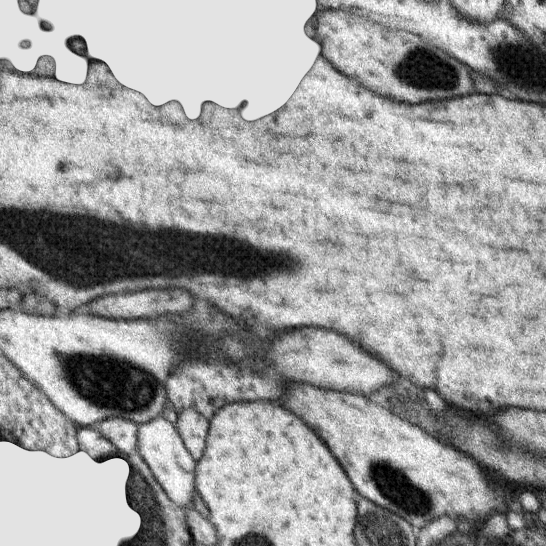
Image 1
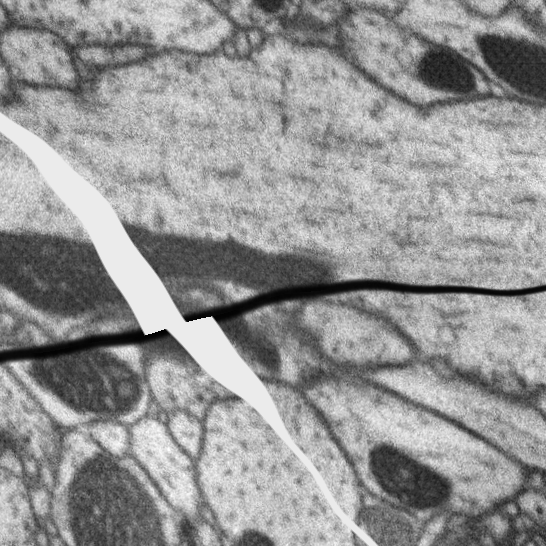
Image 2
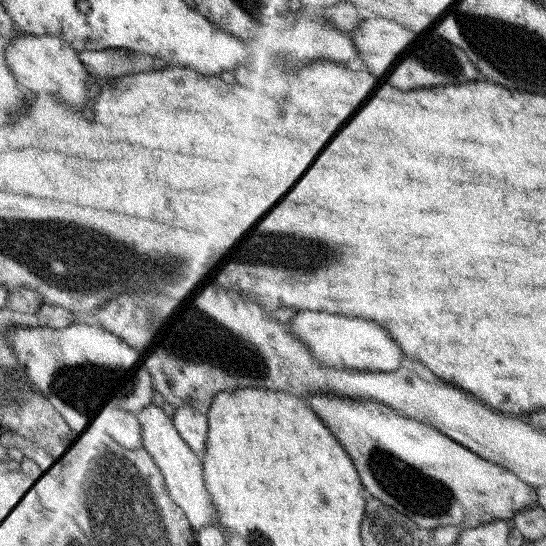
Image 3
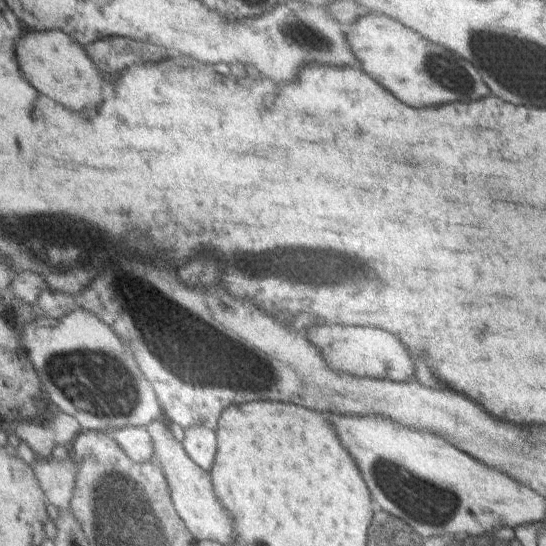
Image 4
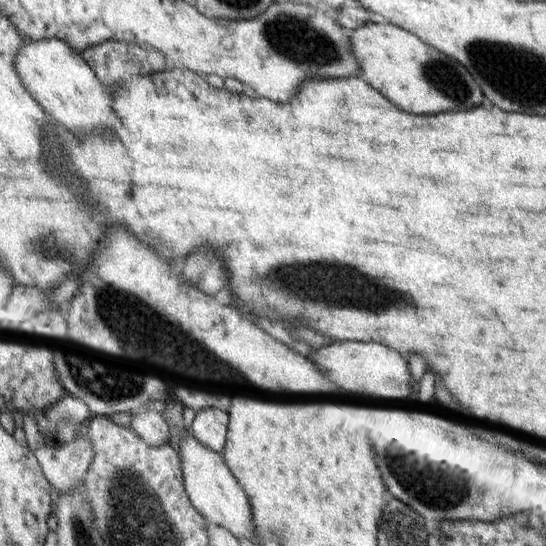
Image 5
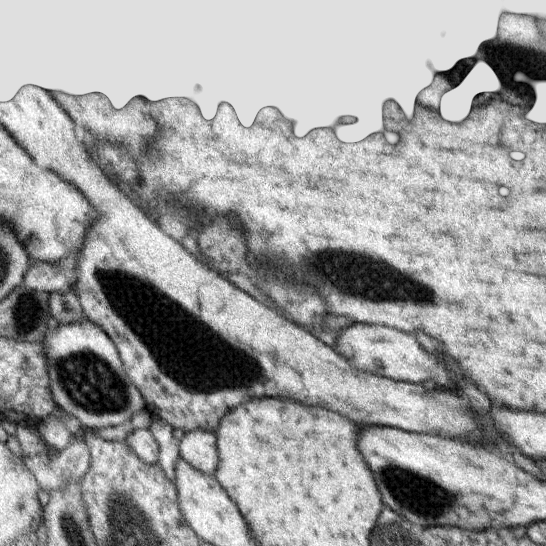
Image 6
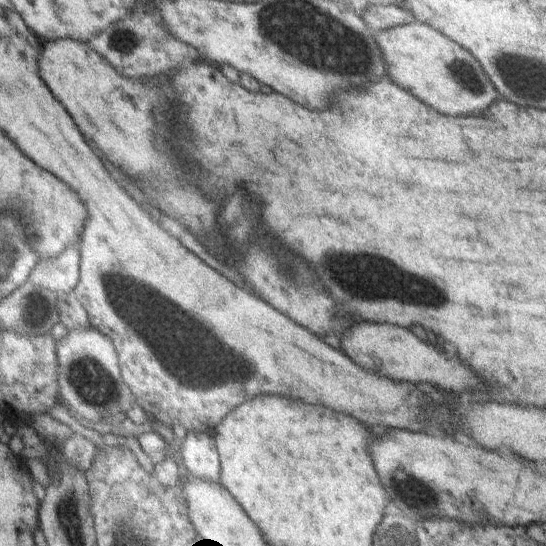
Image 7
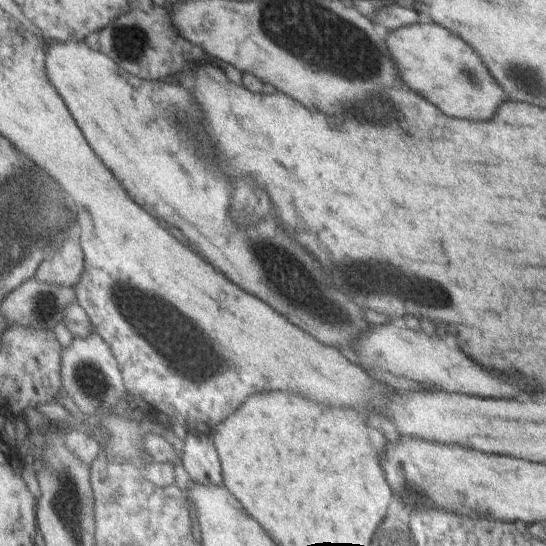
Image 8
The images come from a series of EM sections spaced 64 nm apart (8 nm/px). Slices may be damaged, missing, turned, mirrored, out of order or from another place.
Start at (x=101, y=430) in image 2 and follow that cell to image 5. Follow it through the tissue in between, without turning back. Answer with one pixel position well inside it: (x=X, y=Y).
(x=152, y=427)

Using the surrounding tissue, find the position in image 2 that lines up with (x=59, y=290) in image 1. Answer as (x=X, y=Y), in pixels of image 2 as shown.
(x=47, y=321)

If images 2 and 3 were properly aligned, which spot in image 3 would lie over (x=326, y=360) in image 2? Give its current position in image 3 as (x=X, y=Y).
(x=315, y=368)

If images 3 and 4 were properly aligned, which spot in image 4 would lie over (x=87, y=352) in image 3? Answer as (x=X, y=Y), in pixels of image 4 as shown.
(x=79, y=337)

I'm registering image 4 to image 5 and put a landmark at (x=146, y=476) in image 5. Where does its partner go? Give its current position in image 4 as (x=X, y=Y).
(x=137, y=491)

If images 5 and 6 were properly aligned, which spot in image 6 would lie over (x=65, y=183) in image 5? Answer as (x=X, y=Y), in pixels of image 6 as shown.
(x=73, y=171)

